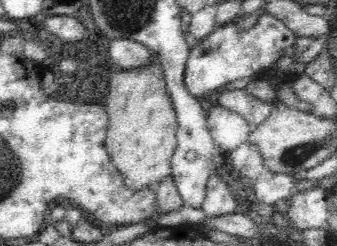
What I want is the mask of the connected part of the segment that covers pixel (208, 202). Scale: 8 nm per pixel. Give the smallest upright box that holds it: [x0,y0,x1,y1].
[201,175,237,221]

